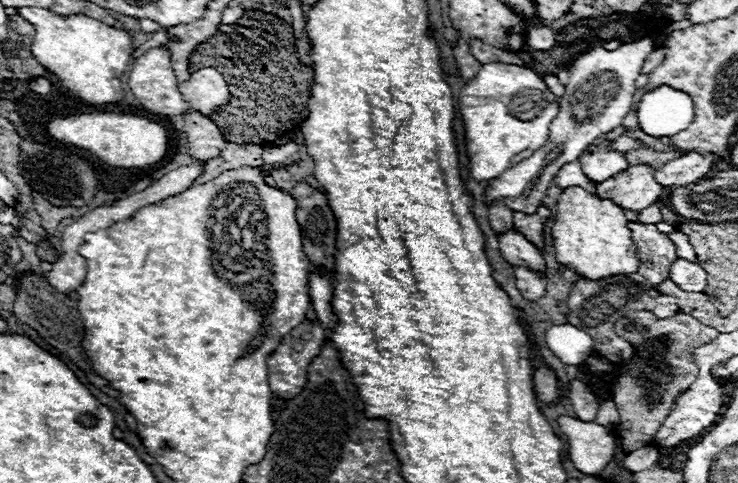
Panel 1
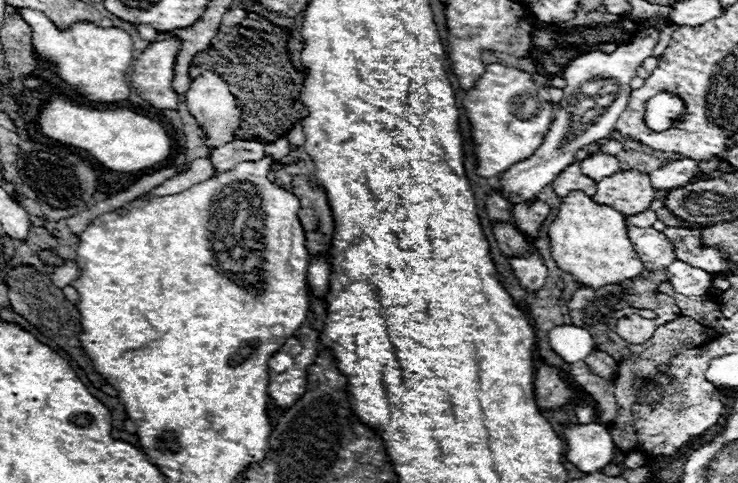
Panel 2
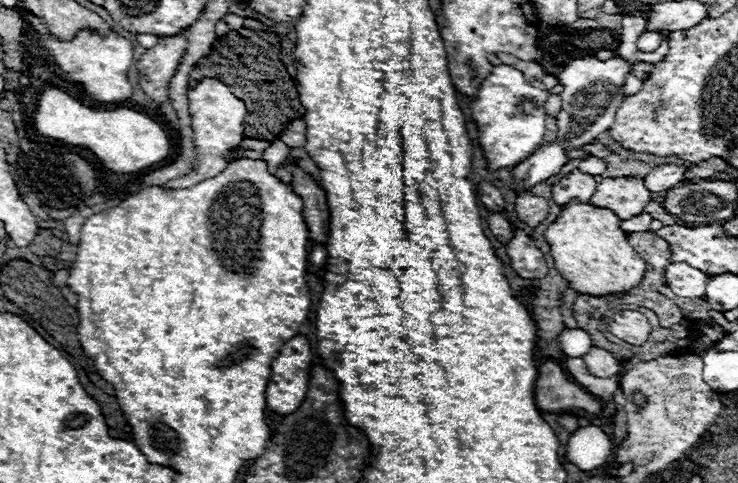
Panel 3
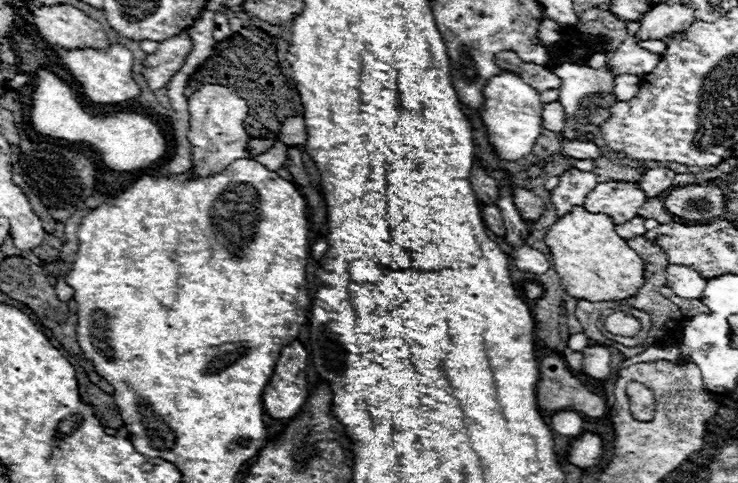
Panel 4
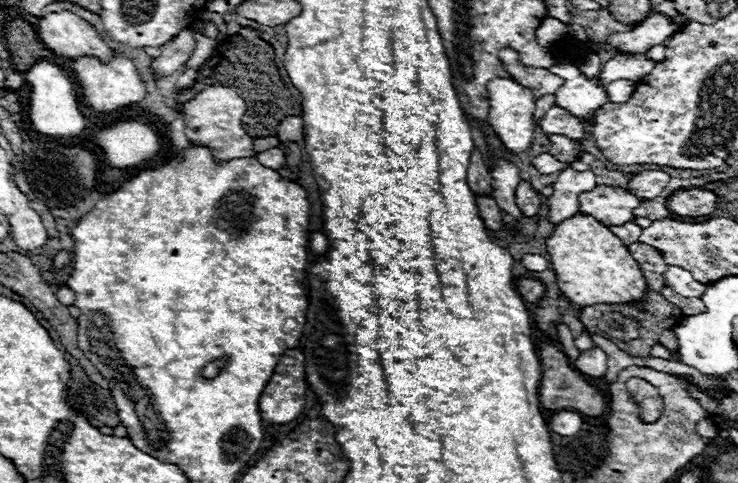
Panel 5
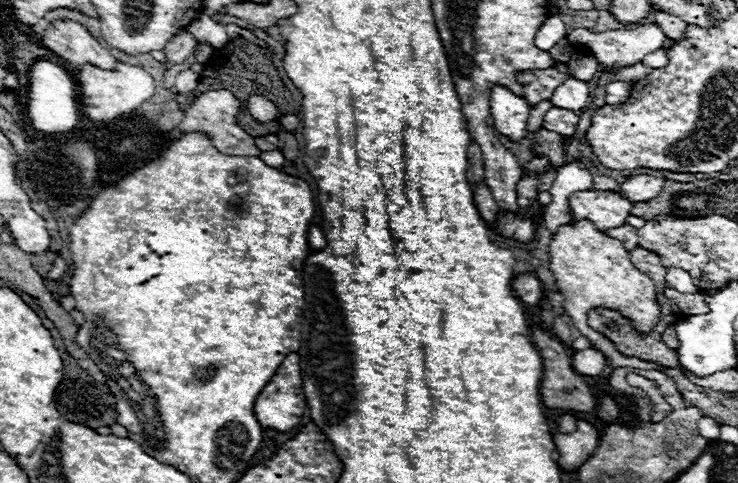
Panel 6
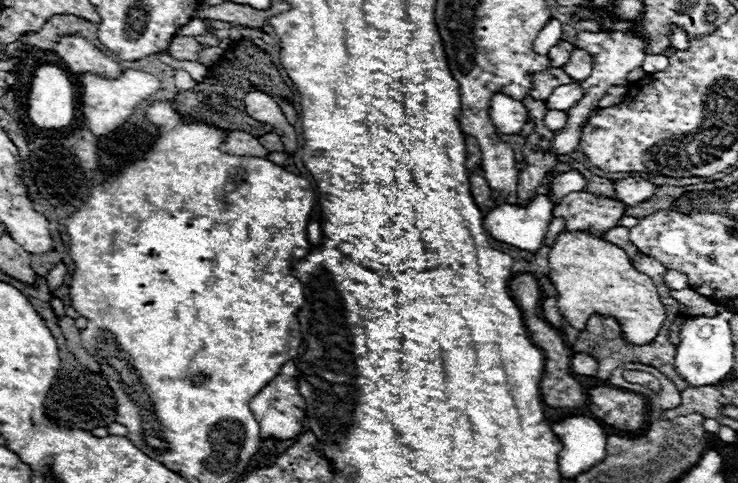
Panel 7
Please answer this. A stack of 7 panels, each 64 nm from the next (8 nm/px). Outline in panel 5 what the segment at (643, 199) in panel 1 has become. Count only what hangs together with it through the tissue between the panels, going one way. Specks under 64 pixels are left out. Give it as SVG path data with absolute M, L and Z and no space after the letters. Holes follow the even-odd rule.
M596 186L592 192L580 194L580 212L600 218L608 226L620 226L634 218L634 208L642 204L642 198L626 188Z

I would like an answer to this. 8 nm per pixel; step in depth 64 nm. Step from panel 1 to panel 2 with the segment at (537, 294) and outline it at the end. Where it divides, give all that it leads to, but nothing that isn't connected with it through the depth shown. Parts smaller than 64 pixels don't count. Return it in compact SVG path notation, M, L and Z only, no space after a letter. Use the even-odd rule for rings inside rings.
M538 252L530 258L512 258L510 266L526 292L538 292L544 286L548 268L544 266L544 260Z

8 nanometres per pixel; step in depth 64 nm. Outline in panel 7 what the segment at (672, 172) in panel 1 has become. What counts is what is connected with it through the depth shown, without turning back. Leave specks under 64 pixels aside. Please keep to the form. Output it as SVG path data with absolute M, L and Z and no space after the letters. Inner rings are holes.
M624 178L616 182L616 198L622 200L626 206L634 206L652 198L656 190L658 186L644 178Z

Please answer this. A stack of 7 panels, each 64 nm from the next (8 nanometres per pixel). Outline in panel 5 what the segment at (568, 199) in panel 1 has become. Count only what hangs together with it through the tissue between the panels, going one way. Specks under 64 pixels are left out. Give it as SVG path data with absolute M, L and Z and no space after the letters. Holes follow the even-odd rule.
M576 212L572 218L560 222L552 230L546 246L550 252L552 270L558 276L558 286L562 294L574 304L574 308L580 310L582 306L590 306L596 302L616 304L644 298L646 280L638 262L622 244L622 240L594 216Z

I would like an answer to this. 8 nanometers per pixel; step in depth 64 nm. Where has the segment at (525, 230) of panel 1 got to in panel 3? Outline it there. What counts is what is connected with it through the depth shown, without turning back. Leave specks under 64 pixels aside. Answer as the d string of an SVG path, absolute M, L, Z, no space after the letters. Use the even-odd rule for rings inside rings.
M530 192L520 194L516 200L516 216L522 224L530 228L536 228L548 216L548 212L550 212L548 202L540 196L532 196Z

